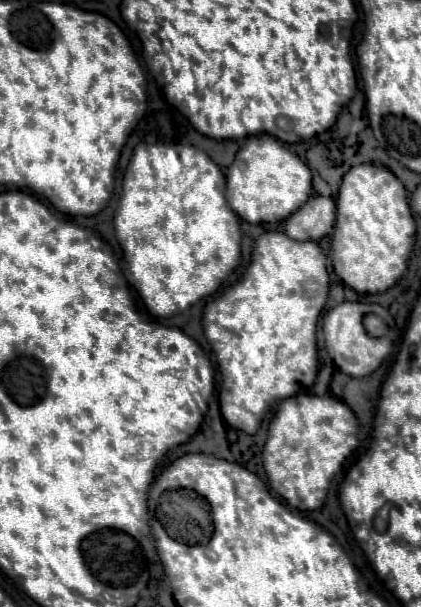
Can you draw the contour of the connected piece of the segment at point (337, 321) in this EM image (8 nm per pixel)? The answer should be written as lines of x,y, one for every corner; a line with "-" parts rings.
353,301
339,303
337,307
333,307
323,317
323,333
325,333
327,353
335,361
335,365
343,373
347,373
351,377
371,375
383,363
383,359
389,355
389,351
393,347
393,341
389,337
371,337
371,335
367,335
365,327
363,327
363,317
367,313
375,313
375,315
391,321
391,313
387,309
383,309
381,305
375,305
375,303
353,303

